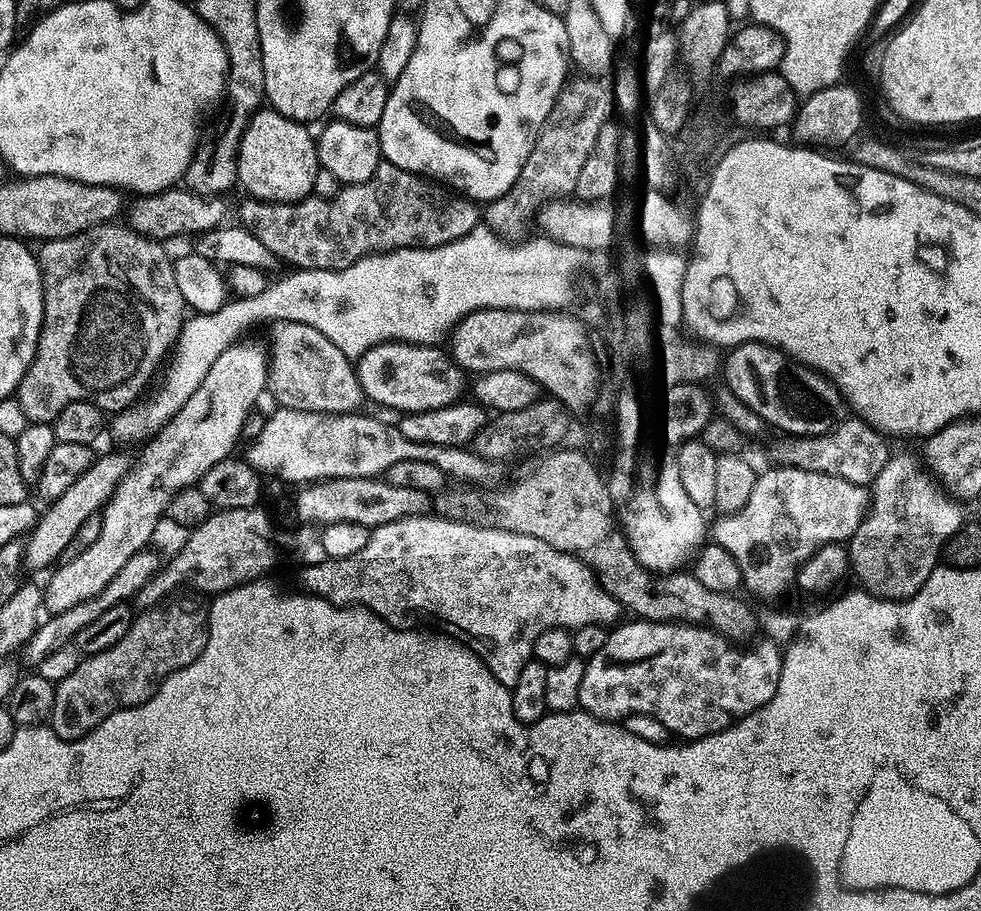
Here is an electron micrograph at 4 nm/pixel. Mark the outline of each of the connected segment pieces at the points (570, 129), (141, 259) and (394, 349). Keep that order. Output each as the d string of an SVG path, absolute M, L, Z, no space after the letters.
M578 78L580 80L569 79L564 87L560 89L558 98L546 118L546 122L540 127L540 133L536 135L536 141L532 143L530 154L526 154L526 162L522 162L522 170L518 174L516 181L506 194L498 198L487 201L482 208L483 223L504 242L519 242L529 235L528 227L534 224L538 213L544 205L551 200L568 198L575 193L578 174L582 174L582 165L594 150L594 142L602 130L604 124L609 123L608 114L614 110L613 93L603 88L596 78Z
M124 222L99 224L78 233L77 236L69 236L66 240L49 240L41 248L44 249L39 249L38 259L44 277L44 321L40 327L36 357L30 362L22 382L16 387L14 393L14 399L22 406L22 414L26 414L26 418L33 424L47 424L52 422L70 402L85 400L108 414L115 414L130 408L141 399L140 391L147 386L148 379L156 372L156 367L161 363L160 368L165 363L186 319L186 305L181 291L178 290L173 257L168 257L168 252L164 249L166 247L161 241L136 233Z
M389 342L366 350L354 364L365 397L384 408L393 408L396 414L425 412L457 403L466 392L466 372L442 349L427 344Z

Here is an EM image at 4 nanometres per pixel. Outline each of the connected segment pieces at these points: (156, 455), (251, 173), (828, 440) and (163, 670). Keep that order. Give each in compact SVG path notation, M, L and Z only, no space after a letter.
M244 343L232 344L214 358L214 366L210 366L198 390L140 448L140 461L129 467L102 509L98 538L83 545L77 556L69 555L55 569L57 572L49 578L48 585L43 585L45 613L70 610L70 606L78 606L78 602L94 598L94 594L98 594L98 590L102 590L102 586L106 586L106 582L110 582L110 578L114 578L114 574L118 574L134 554L151 545L148 543L156 532L156 523L167 513L171 500L183 488L199 485L210 466L233 455L232 447L241 443L240 431L247 415L257 407L256 399L265 395L268 386L265 351Z
M262 108L252 116L243 132L237 156L237 181L249 197L278 204L293 204L313 193L319 169L316 141L301 121L286 118L271 108Z
M845 418L826 434L780 439L784 440L778 441L772 448L772 456L776 459L773 461L777 465L834 474L834 478L846 478L846 482L865 486L870 486L878 474L882 474L882 466L886 466L890 455L889 441L884 433L859 418Z
M172 594L159 603L145 607L145 612L141 616L139 613L133 619L130 630L126 630L126 634L122 634L122 638L118 638L114 646L85 655L78 670L74 670L74 674L69 674L67 678L62 678L62 682L56 685L50 727L58 734L58 738L80 740L87 732L95 730L106 718L110 718L110 714L123 708L137 708L147 700L153 699L166 678L177 675L183 668L188 668L190 662L194 662L198 654L204 652L208 641L208 609L205 601L195 600L200 599L195 595L180 595Z

